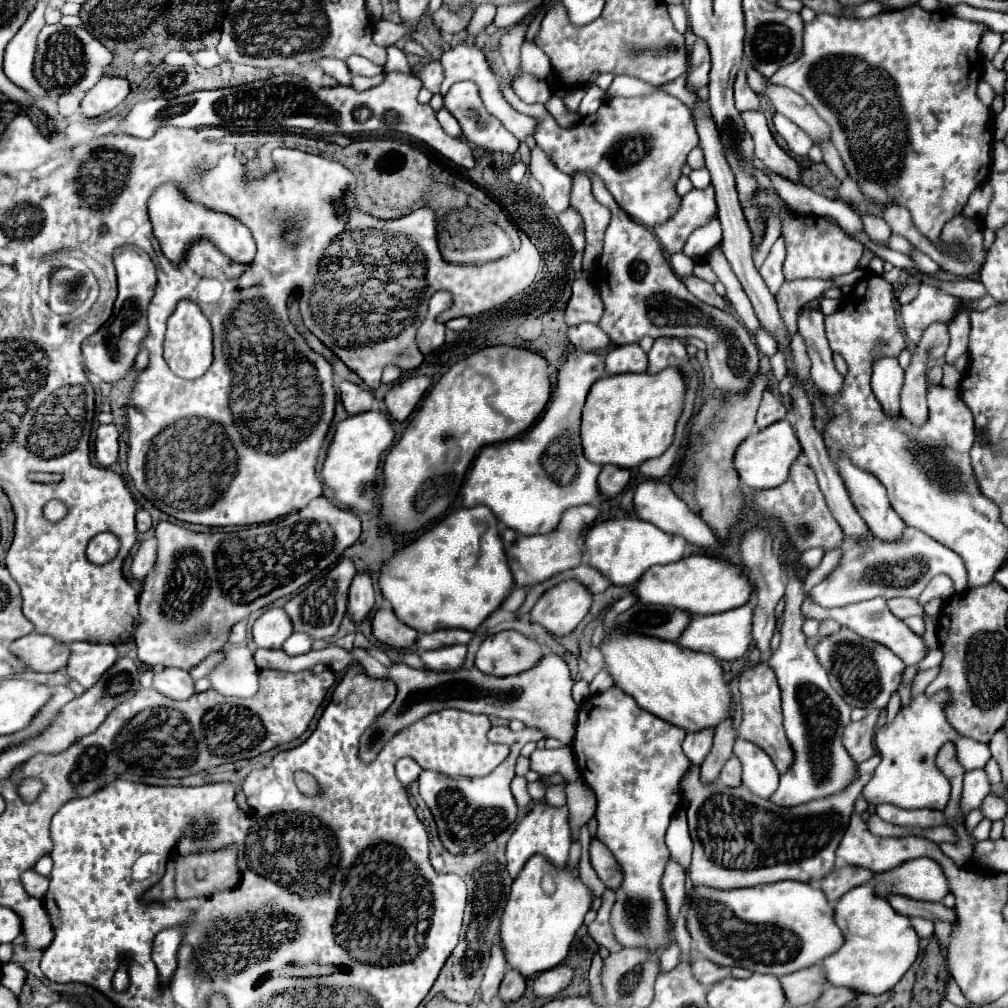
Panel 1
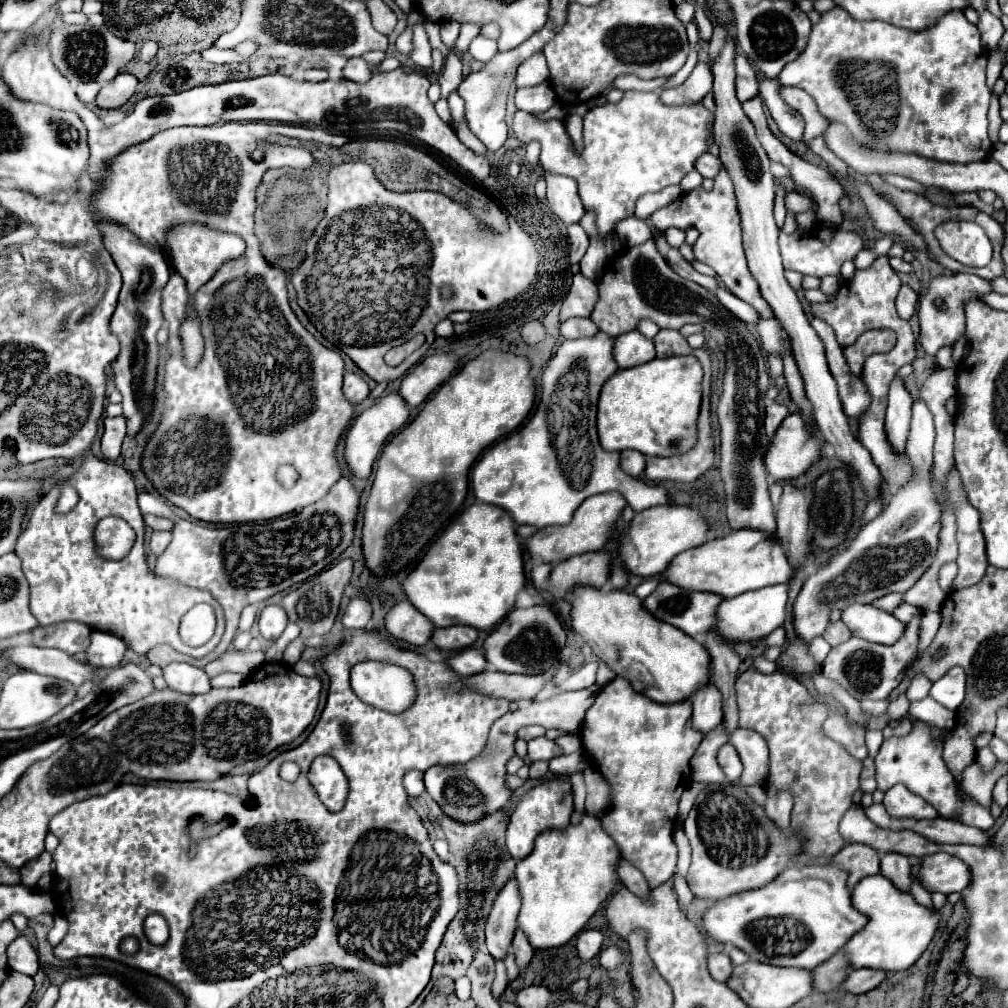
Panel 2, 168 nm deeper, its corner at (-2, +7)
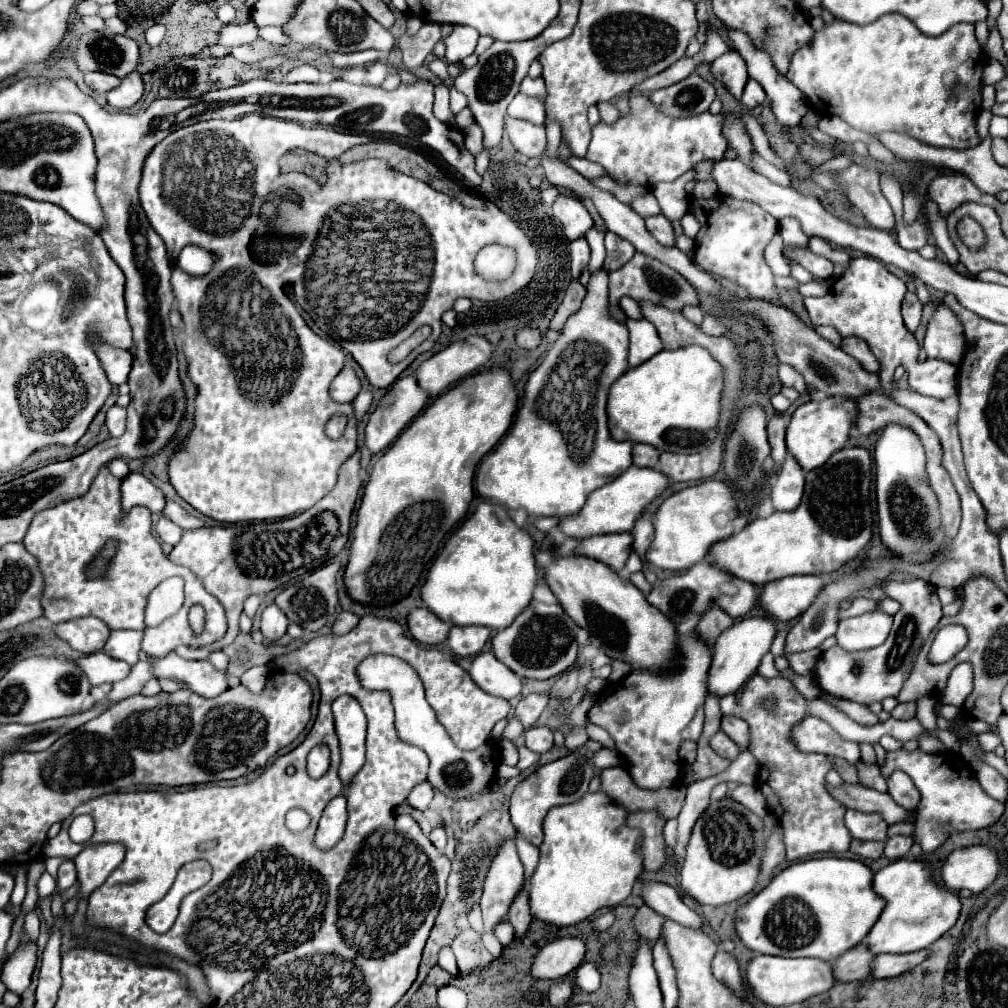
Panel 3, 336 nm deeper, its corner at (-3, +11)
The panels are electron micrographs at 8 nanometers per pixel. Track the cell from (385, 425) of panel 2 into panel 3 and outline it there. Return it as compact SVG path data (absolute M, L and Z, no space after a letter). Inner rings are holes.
M400 376L390 386L386 396L378 402L376 410L370 414L370 420L366 426L366 446L370 448L370 452L378 454L384 448L388 448L398 438L398 434L412 422L412 418L418 416L418 412L426 406L428 400L430 400L430 394L418 386L416 376Z

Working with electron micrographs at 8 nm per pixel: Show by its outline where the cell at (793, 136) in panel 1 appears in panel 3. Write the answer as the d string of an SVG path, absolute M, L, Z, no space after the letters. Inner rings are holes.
M728 28L728 40L730 40L732 48L744 58L744 62L746 62L746 66L748 66L750 78L758 80L758 82L762 84L762 88L766 90L766 96L768 96L768 100L772 100L772 110L774 110L778 122L784 124L784 126L798 126L800 120L804 118L804 114L810 110L808 100L804 98L804 94L802 94L798 88L794 88L794 84L790 84L790 80L788 80L786 76L782 76L782 74L774 68L772 58L770 58L764 50L758 50L758 48L752 44L752 40L748 38L748 34L744 34L742 30Z

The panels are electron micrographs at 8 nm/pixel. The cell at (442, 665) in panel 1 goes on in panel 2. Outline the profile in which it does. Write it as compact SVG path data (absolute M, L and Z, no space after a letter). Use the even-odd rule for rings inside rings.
M473 646L453 652L449 658L445 658L445 662L459 676L467 676L469 672L481 672L481 668L487 668L483 652Z

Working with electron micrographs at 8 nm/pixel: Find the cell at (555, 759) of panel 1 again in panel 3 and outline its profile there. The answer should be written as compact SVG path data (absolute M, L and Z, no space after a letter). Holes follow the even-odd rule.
M534 726L534 728L528 728L526 734L526 746L532 750L532 752L546 752L552 748L554 740L552 740L552 732L546 728L546 726Z

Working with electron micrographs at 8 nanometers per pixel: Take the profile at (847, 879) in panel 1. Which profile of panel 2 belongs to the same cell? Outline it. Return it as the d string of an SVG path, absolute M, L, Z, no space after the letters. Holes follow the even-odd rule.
M847 844L831 858L831 864L839 866L841 870L845 870L849 874L849 878L847 878L849 890L861 878L879 874L879 862L881 862L879 854L873 852L873 848L869 848L865 844Z

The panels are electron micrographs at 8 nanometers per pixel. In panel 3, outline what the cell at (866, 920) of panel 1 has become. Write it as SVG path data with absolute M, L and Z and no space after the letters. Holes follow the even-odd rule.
M900 858L888 864L876 872L874 890L886 900L882 916L866 936L866 942L874 954L908 954L928 948L956 924L962 910L960 898L934 880L930 864L924 860Z

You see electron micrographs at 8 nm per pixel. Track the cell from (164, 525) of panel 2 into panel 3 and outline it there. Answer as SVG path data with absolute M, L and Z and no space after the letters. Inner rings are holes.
M170 500L166 502L164 516L168 516L170 520L174 520L174 524L178 524L178 526L180 526L180 528L184 528L184 530L196 530L196 528L204 528L204 526L206 526L200 518L196 518L194 514L186 512L180 504L170 502Z

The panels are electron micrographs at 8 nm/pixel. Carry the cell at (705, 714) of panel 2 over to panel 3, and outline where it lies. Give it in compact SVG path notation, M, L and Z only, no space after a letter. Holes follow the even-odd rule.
M772 616L742 618L742 620L736 620L730 628L726 628L726 632L722 632L722 636L718 636L718 640L714 642L712 668L708 676L710 694L716 694L722 698L726 694L738 692L756 674L762 656L770 652L776 632L778 632L778 620L774 620Z

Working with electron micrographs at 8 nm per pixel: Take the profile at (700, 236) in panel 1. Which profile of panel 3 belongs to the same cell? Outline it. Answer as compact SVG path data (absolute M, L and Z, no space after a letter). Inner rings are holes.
M686 214L686 216L682 218L682 228L684 228L684 234L686 234L688 238L694 238L694 236L698 234L698 230L700 230L700 222L698 222L694 216Z

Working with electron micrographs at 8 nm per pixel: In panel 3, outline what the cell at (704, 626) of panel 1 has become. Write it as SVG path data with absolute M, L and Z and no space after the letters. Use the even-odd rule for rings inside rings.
M786 576L762 586L760 606L768 616L788 622L808 610L824 586L822 576Z

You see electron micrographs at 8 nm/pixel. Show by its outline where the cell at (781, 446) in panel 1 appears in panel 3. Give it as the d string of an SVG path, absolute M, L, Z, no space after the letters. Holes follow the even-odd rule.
M832 396L822 402L806 402L798 406L792 414L792 420L786 430L786 446L788 452L798 460L798 464L808 472L814 468L820 468L830 460L832 454L836 454L850 438L850 432L854 428L858 416L858 408L852 398Z

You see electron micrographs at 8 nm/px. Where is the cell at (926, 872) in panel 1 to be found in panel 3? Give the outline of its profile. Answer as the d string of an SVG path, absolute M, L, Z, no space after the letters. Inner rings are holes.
M968 846L954 850L942 866L942 882L950 890L968 888L972 894L984 892L1000 874L1000 858L994 848Z

